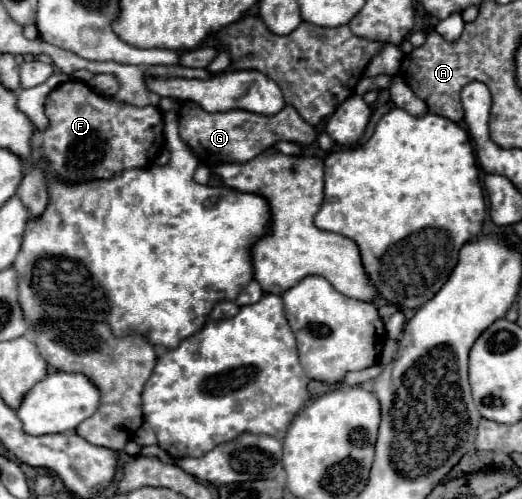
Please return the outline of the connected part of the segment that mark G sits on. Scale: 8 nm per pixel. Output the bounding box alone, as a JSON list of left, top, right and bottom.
[179,102,315,166]

